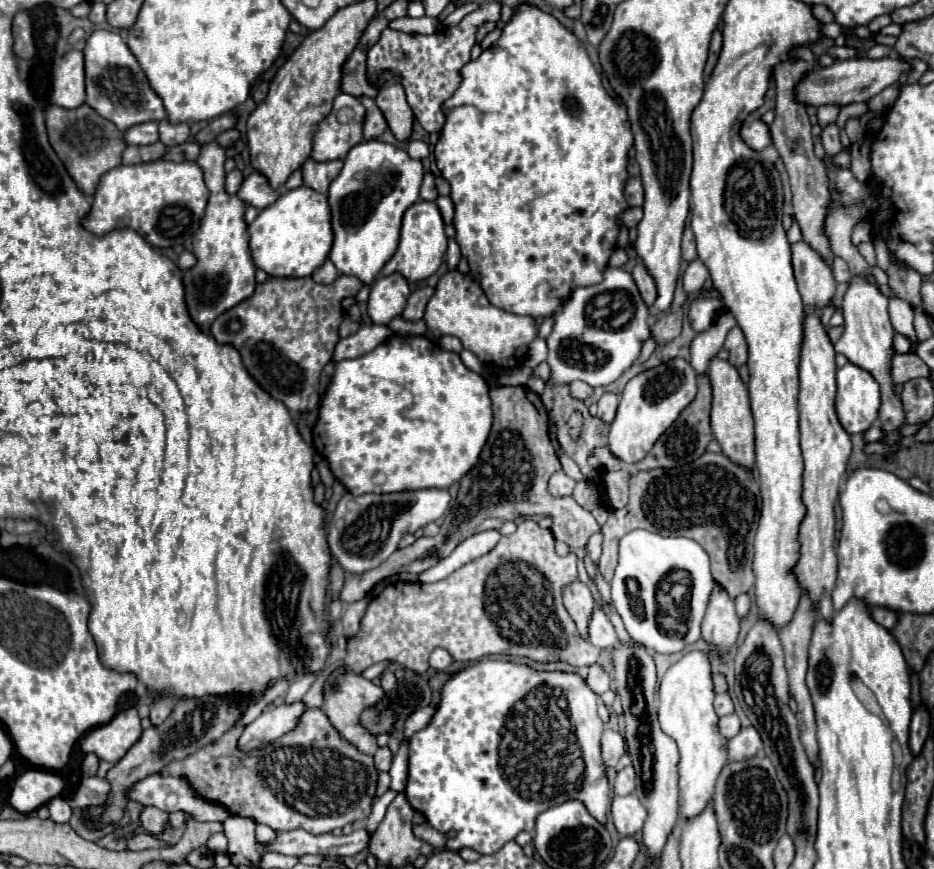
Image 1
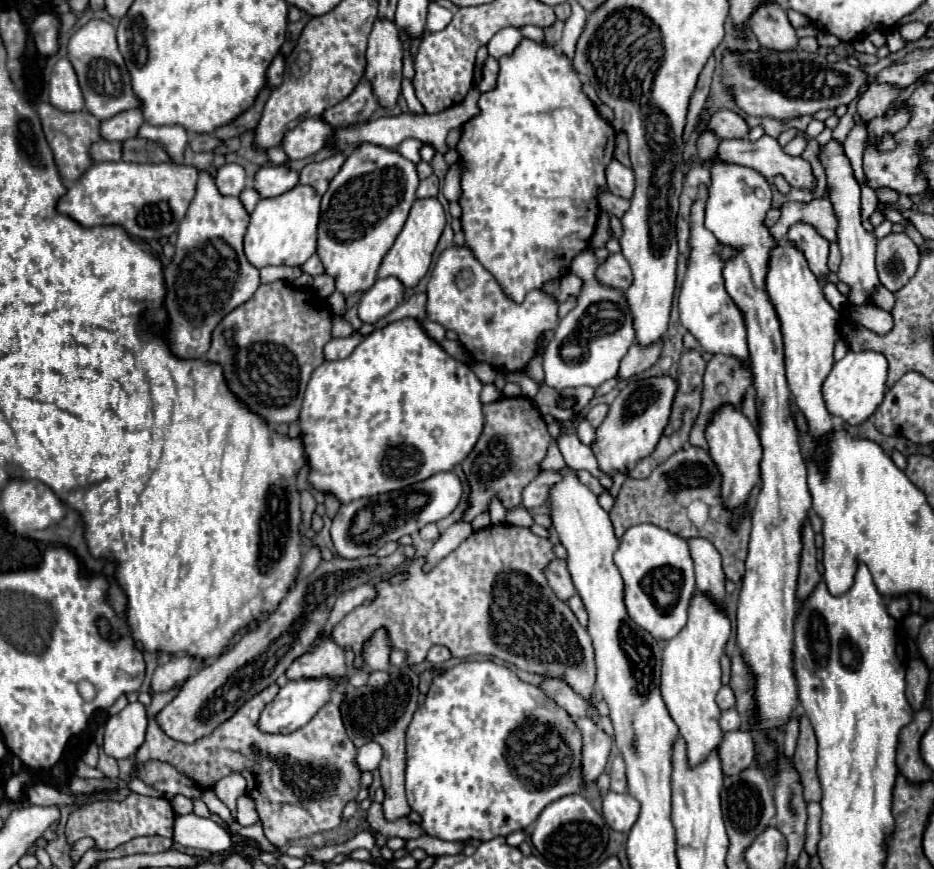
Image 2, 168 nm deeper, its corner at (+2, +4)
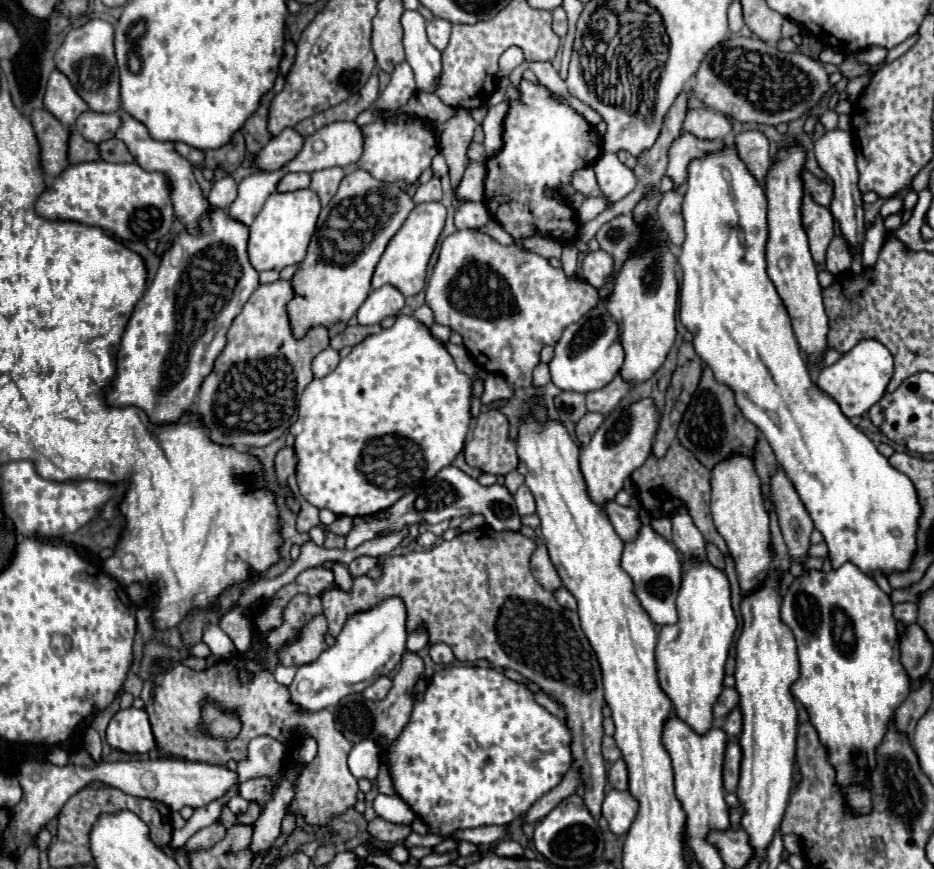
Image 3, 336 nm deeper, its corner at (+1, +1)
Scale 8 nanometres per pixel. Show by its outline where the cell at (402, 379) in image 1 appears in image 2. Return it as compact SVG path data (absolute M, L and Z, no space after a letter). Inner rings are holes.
M403 318L381 330L373 330L357 344L351 356L323 362L307 384L299 426L309 464L309 484L323 494L335 496L341 504L349 504L363 496L411 486L435 472L453 470L481 436L481 388L483 384L471 368L451 358L427 336L415 318Z

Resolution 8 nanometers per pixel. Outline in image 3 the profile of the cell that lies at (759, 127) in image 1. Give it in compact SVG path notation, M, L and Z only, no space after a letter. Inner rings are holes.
M688 109L684 119L684 131L700 139L726 139L732 133L732 125L726 115L712 109Z

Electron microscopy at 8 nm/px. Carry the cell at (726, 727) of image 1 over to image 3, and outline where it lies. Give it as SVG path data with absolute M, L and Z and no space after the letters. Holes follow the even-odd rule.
M738 707L728 713L722 729L724 729L726 735L730 735L730 737L738 737L738 735L740 735L740 731L742 731L742 713L740 713Z

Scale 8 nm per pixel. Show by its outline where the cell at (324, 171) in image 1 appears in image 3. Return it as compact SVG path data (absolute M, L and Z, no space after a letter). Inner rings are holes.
M330 167L330 169L320 169L320 171L314 171L310 177L312 177L312 183L310 183L310 189L316 191L316 195L320 197L322 205L326 205L334 195L336 195L336 189L342 181L342 177L346 175L346 171L342 167Z

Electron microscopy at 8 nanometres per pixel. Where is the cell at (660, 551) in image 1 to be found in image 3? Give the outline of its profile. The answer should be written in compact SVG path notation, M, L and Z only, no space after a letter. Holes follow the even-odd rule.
M644 523L638 531L638 537L624 545L620 567L632 577L634 593L640 605L644 607L644 611L650 615L652 623L674 625L678 619L676 595L680 591L680 583L684 575L684 565L678 549L670 541L666 541L662 535L658 535L650 523Z

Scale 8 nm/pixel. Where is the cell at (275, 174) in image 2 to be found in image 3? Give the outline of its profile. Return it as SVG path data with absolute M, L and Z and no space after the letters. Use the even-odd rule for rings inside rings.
M288 173L280 179L276 191L278 193L288 193L288 191L298 191L306 189L310 185L310 175L308 173Z

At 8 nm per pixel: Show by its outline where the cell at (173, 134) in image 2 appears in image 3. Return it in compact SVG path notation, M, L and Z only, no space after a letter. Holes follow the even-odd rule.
M122 113L122 127L116 131L116 139L124 141L126 147L130 149L130 153L136 157L136 163L146 169L146 171L160 171L160 173L166 173L168 179L170 179L170 187L172 187L172 201L174 201L174 211L176 211L176 217L180 217L186 225L186 229L190 231L196 231L198 229L198 219L200 215L204 215L208 209L210 209L210 203L202 197L202 191L194 179L194 173L192 173L192 165L188 163L188 159L184 159L182 155L176 153L174 149L174 143L170 141L156 141L150 137L148 129L136 121L134 117Z

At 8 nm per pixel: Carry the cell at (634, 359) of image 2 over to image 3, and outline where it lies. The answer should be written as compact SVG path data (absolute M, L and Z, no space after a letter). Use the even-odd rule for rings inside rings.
M620 373L604 387L598 391L590 391L586 393L586 407L588 411L596 411L596 413L608 413L612 411L618 401L634 387L634 383L628 383Z

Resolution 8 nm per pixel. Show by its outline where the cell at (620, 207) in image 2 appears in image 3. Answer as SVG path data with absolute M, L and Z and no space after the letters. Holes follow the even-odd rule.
M584 167L584 169L576 171L574 173L574 179L572 179L572 185L584 197L602 197L602 191L600 191L600 187L596 183L596 177L594 177L592 167Z

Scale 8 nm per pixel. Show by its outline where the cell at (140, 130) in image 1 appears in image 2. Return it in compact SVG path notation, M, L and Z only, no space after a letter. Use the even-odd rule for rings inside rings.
M135 108L135 110L125 110L125 112L119 112L115 114L113 118L107 118L107 120L101 120L101 126L99 126L99 136L103 140L117 140L117 142L123 142L127 138L135 138L137 136L137 130L139 126L143 124L143 114Z

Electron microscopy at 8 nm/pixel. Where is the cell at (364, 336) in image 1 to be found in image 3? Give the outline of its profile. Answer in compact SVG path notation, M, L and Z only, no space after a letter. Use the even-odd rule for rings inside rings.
M326 347L322 353L316 355L316 359L312 361L312 371L314 371L314 377L324 377L328 375L330 371L336 369L336 365L340 363L340 353L332 347Z

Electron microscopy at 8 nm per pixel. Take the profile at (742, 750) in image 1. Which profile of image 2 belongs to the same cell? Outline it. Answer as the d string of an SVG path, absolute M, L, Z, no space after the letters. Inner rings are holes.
M735 730L723 736L719 746L719 758L723 772L727 776L735 776L747 770L755 758L755 738L749 730Z

